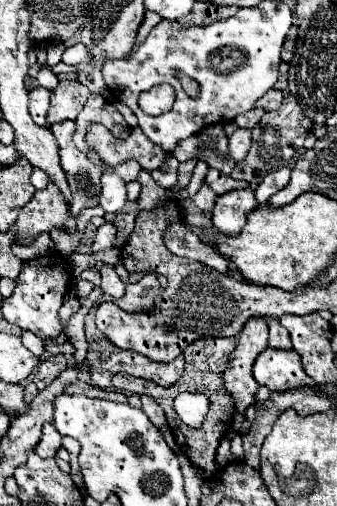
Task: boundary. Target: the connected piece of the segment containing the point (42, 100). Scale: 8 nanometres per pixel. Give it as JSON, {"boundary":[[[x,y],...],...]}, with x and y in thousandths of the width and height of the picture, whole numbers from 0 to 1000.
{"boundary":[[[107,170],[89,182],[89,229],[101,233],[107,245],[136,249],[136,217],[148,209],[148,178]]]}

